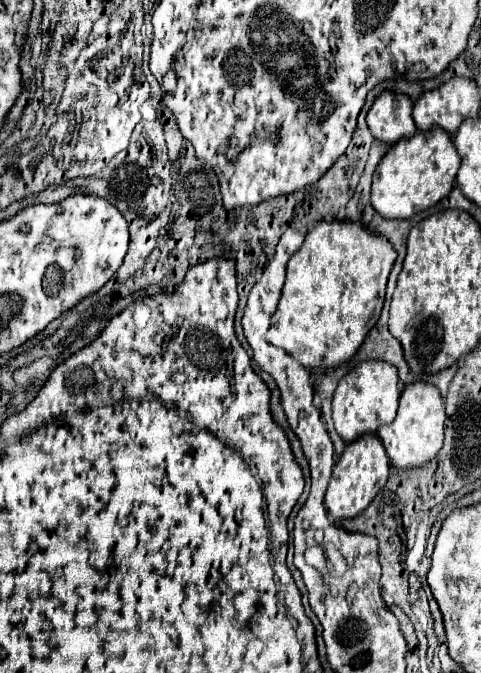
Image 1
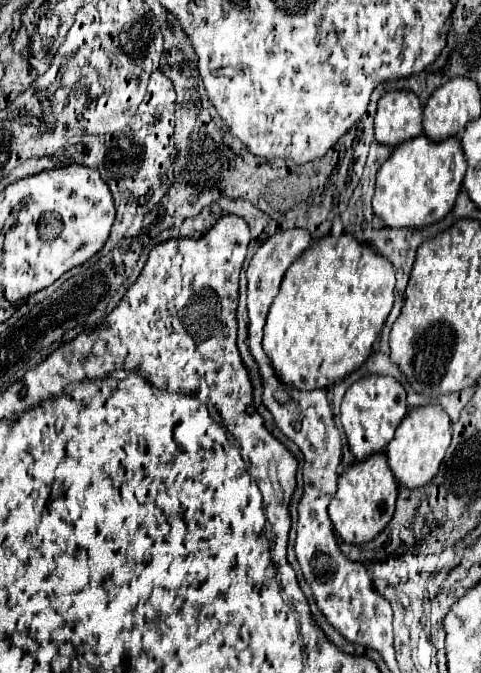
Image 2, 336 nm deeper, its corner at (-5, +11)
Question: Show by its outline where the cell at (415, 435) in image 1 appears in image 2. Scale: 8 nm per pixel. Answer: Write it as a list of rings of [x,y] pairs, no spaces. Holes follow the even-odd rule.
[[[425,405],[411,409],[403,423],[397,427],[395,439],[387,445],[387,463],[399,485],[407,489],[419,489],[433,481],[445,451],[451,443],[451,419],[439,405]]]

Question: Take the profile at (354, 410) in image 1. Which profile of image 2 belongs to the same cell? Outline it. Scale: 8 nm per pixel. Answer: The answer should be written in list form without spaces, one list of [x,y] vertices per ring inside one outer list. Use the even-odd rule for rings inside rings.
[[[363,377],[353,383],[341,403],[341,423],[349,441],[349,449],[357,461],[373,453],[383,453],[393,439],[399,423],[407,413],[405,389],[393,377]]]

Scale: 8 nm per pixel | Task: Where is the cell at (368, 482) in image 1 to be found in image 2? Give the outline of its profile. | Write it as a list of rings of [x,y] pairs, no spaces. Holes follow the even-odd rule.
[[[375,453],[361,463],[355,463],[339,477],[339,489],[329,505],[329,517],[337,535],[351,545],[363,545],[375,539],[391,521],[397,501],[397,481],[387,469],[387,457]]]

